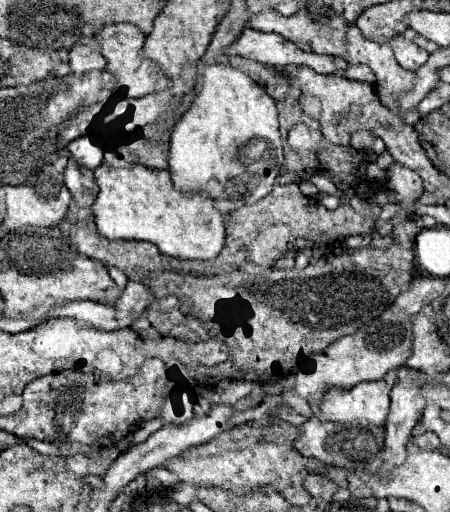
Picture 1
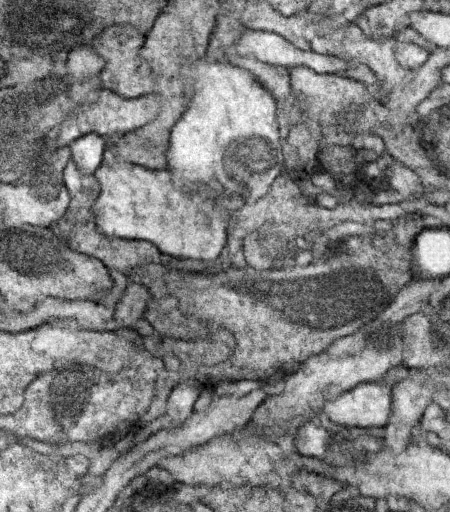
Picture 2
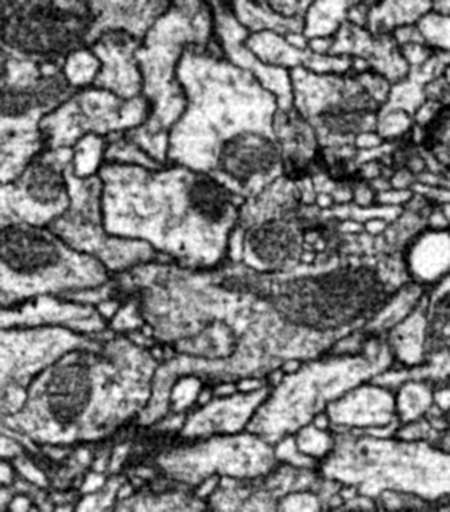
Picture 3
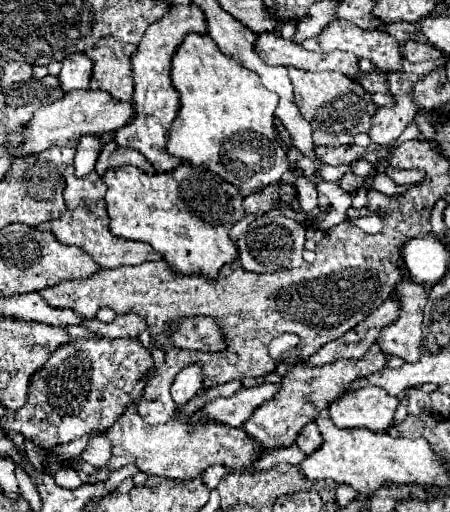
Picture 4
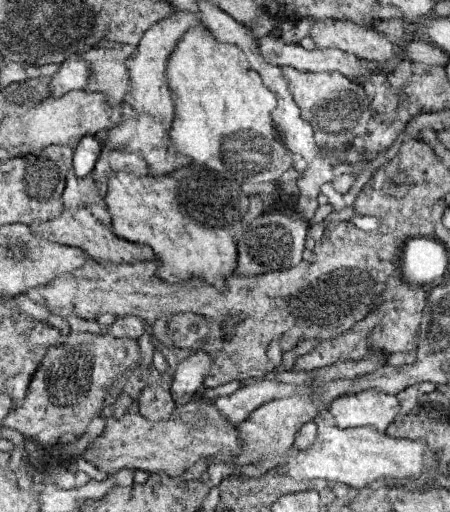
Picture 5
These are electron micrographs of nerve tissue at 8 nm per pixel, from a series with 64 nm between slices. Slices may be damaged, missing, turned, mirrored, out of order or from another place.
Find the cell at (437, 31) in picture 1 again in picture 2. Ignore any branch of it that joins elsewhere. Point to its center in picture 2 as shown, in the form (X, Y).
(449, 31)

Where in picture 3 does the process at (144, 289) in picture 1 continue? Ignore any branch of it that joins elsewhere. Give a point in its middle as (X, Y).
(127, 319)

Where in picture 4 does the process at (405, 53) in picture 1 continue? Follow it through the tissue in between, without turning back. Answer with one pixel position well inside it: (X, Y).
(414, 51)

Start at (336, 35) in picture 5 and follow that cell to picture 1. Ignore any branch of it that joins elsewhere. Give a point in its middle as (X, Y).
(392, 79)

